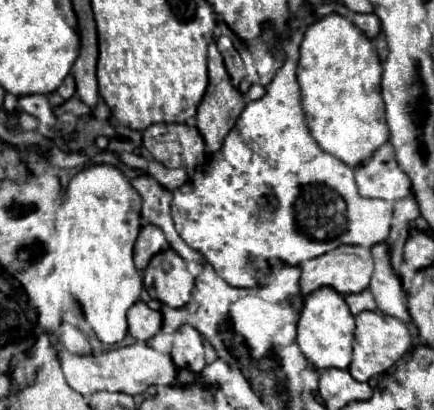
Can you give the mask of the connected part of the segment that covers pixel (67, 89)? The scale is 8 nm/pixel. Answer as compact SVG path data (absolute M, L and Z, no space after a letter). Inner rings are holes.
M68 75L68 79L64 79L64 83L62 83L60 89L58 89L58 95L60 95L64 101L68 101L70 97L76 95L76 87L74 87L74 79L72 79L72 75Z

